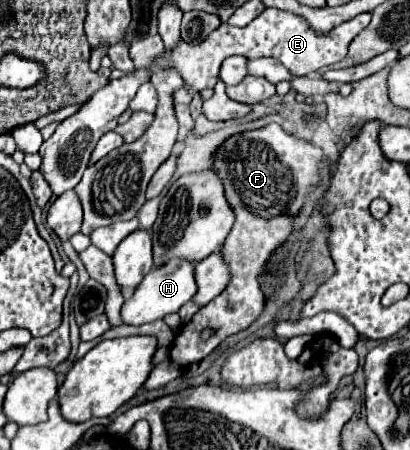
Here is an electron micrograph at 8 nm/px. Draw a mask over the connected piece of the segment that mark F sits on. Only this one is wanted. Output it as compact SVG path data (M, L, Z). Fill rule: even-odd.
M279 124L237 134L219 148L213 160L213 170L223 180L225 196L235 210L233 230L223 244L223 256L231 268L231 282L175 336L169 350L173 362L183 368L193 362L201 362L227 336L249 328L261 316L265 310L261 274L265 272L275 250L283 246L293 232L293 214L303 208L309 186L319 186L321 172L329 166L331 160L325 158L321 148L287 134ZM205 328L215 328L215 334L207 340L201 340L201 332Z

